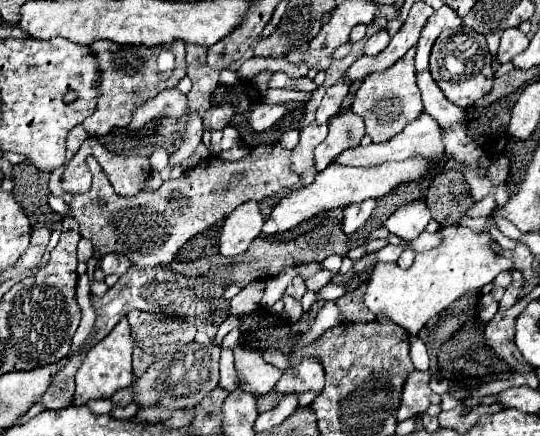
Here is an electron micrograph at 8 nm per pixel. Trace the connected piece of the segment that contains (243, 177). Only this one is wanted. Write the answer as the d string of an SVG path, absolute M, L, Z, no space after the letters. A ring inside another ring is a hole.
M279 143L273 147L255 147L241 161L223 161L217 157L203 159L197 167L185 171L179 179L167 179L157 191L141 191L135 197L119 197L95 159L87 159L87 165L93 173L93 187L89 193L65 193L59 183L63 167L51 173L49 189L53 195L65 199L65 203L71 207L71 217L75 217L79 223L81 235L89 235L101 255L123 253L129 257L135 269L169 265L183 243L209 229L213 223L225 219L237 205L247 201L261 201L281 189L299 185L299 177L291 171L289 151L281 149ZM215 185L225 185L227 193L223 197L213 197L211 191Z

